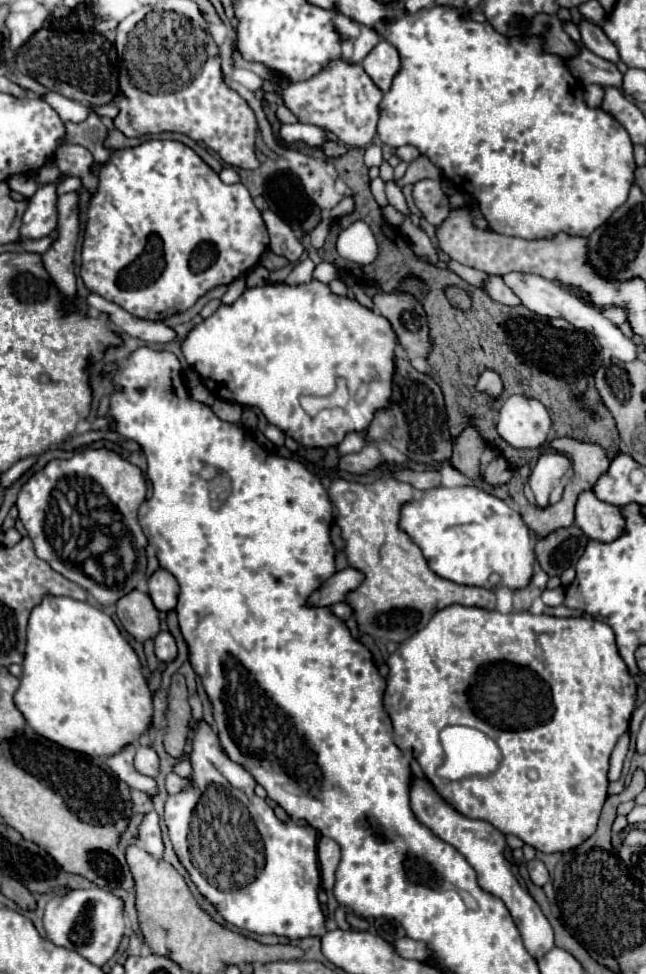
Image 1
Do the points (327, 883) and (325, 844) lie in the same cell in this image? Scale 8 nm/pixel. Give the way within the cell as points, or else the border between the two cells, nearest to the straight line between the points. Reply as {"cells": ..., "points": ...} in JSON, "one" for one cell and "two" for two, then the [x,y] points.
{"cells":"one","points":[[326,864]]}

